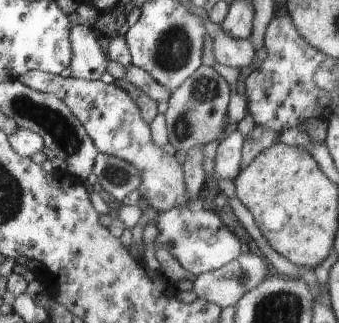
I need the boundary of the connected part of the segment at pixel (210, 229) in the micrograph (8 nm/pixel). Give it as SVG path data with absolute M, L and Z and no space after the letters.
M142 196L138 206L150 216L158 229L158 235L154 240L156 247L165 247L179 261L183 269L196 277L223 267L242 253L240 239L227 229L221 218L211 210L198 206L153 211L150 209L148 199Z

